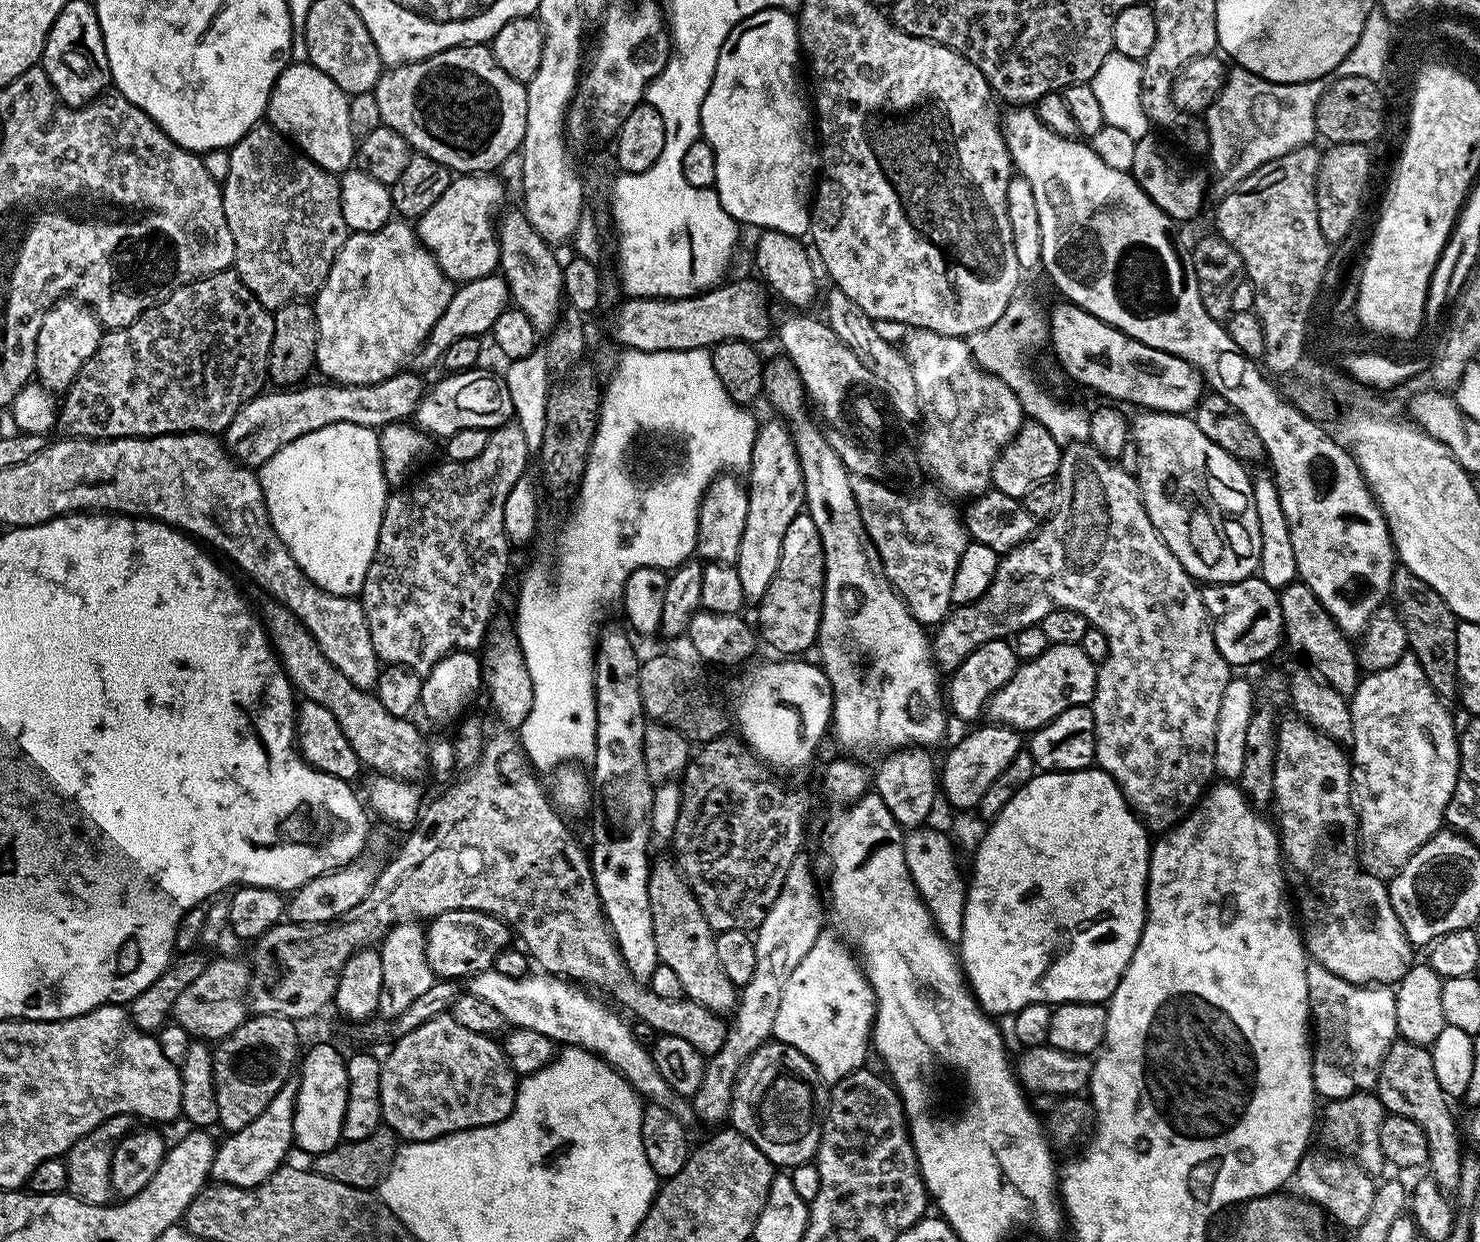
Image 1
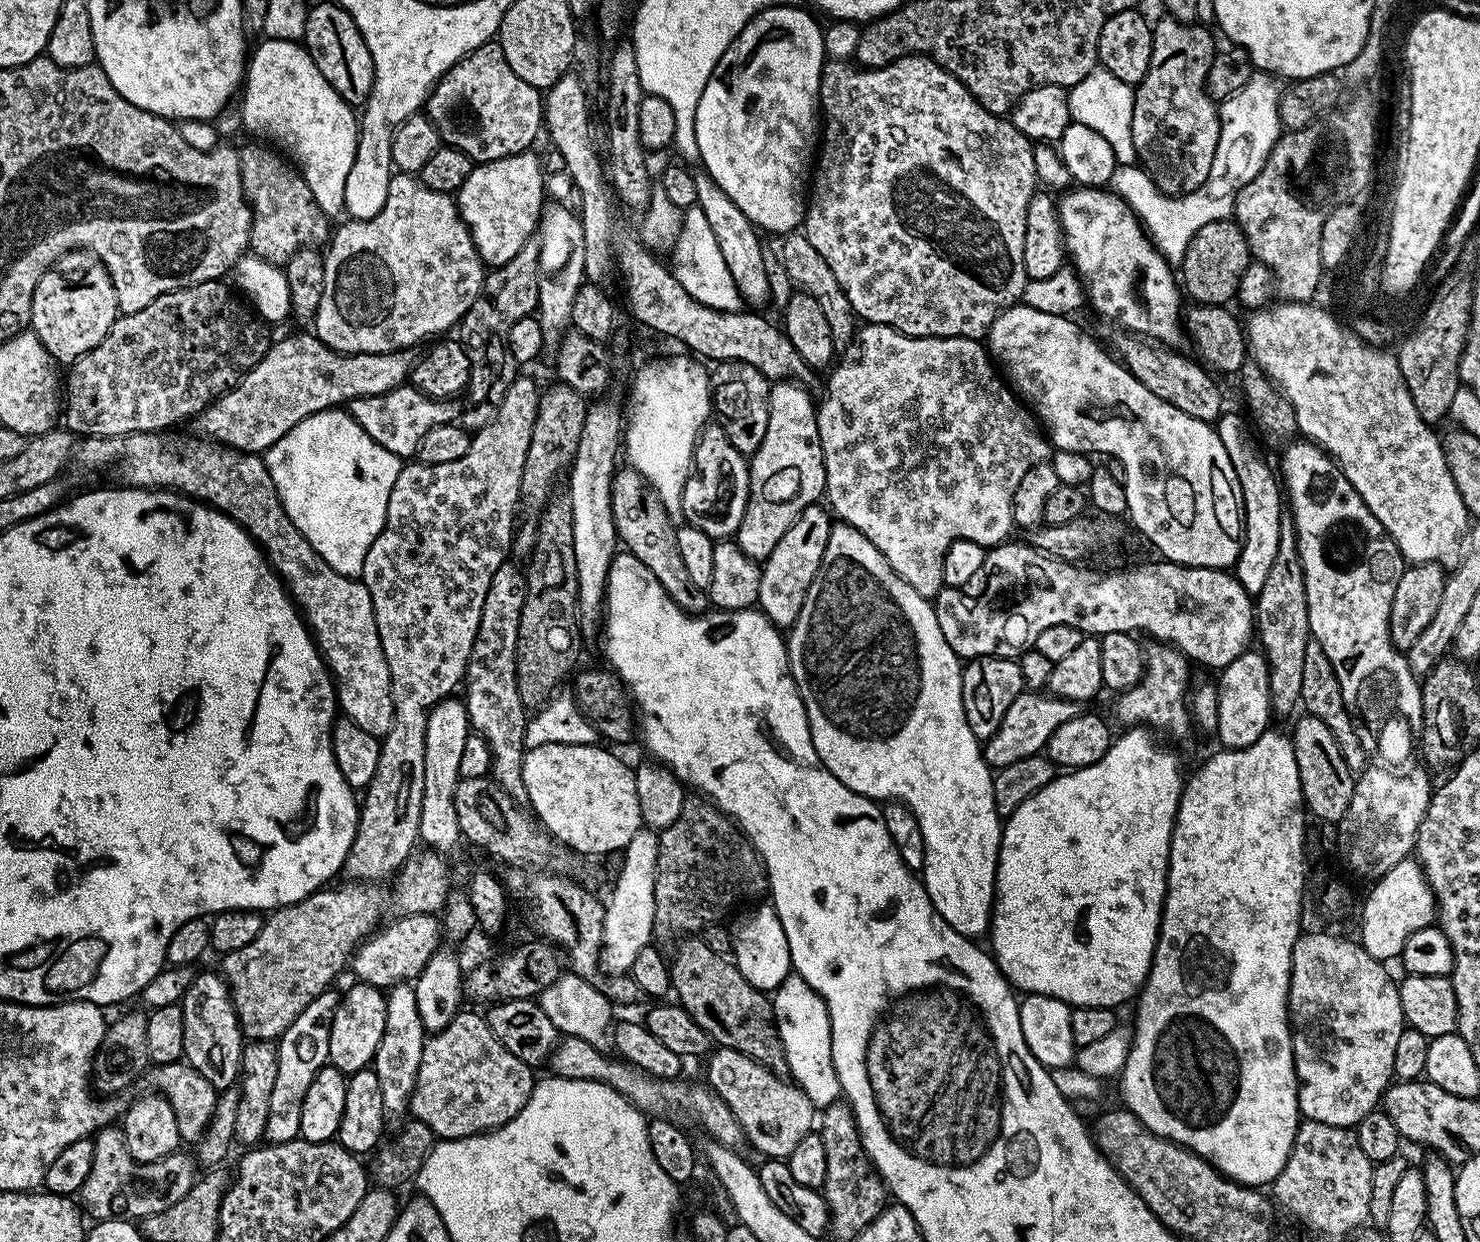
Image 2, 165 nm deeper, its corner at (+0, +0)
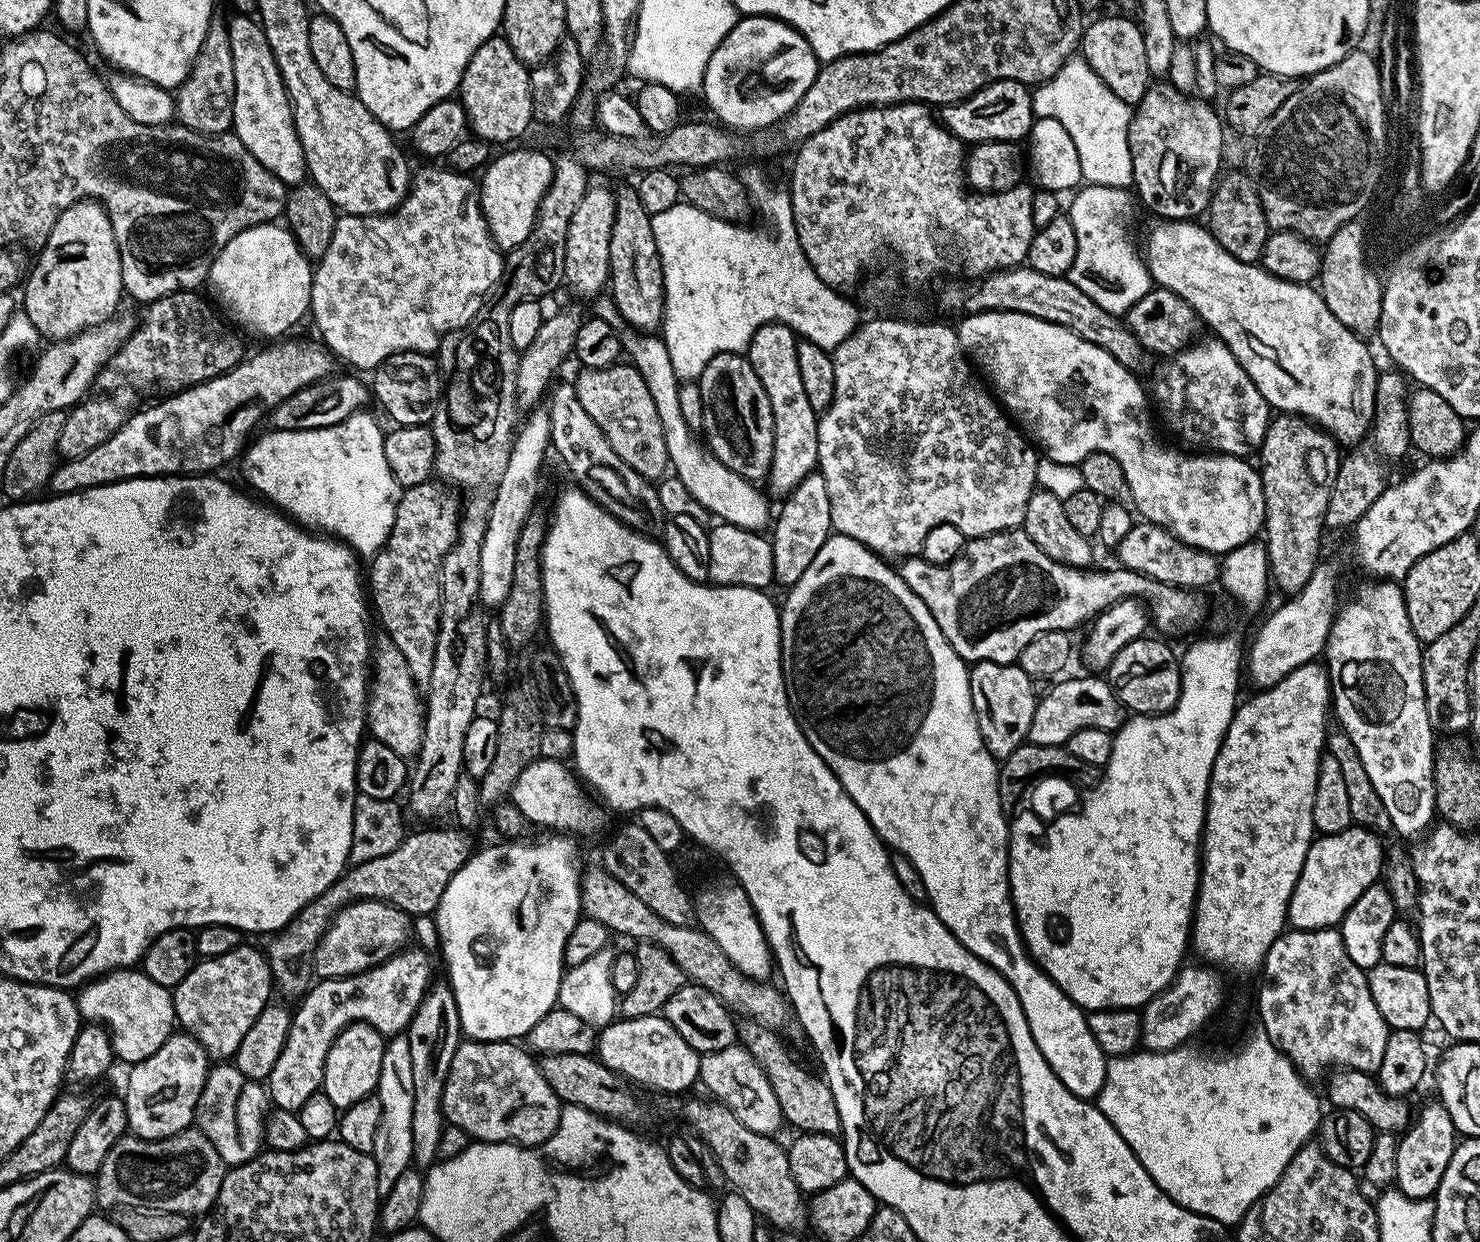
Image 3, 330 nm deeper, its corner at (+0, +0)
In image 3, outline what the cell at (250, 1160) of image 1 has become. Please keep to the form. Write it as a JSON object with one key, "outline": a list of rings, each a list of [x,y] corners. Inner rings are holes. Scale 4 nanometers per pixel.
{"outline":[[[416,946],[365,972],[313,983],[299,1001],[300,1009],[293,1011],[286,1046],[282,1046],[282,1054],[278,1054],[278,1062],[274,1062],[274,1070],[268,1075],[266,1092],[271,1103],[287,1112],[299,1113],[306,1098],[321,1091],[326,1054],[347,1024],[369,1024],[386,1038],[401,1035],[434,983],[428,958],[429,953]]]}

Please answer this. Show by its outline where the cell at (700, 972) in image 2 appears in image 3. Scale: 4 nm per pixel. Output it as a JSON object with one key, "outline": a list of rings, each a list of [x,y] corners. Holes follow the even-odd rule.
{"outline":[[[745,1019],[738,1028],[739,1043],[762,1066],[766,1078],[770,1078],[770,1086],[774,1086],[774,1094],[778,1098],[778,1106],[782,1106],[784,1123],[790,1129],[796,1128],[797,1133],[826,1134],[836,1136],[840,1132],[840,1115],[838,1102],[834,1102],[834,1094],[830,1090],[823,1075],[807,1072],[799,1068],[783,1042],[781,1033],[774,1028]]]}

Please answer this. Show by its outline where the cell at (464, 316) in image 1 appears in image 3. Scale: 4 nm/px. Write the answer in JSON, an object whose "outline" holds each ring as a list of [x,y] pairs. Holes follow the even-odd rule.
{"outline":[[[292,338],[269,343],[272,344],[269,348],[253,356],[251,353],[229,372],[181,392],[165,395],[159,401],[158,476],[215,473],[220,470],[216,468],[232,459],[235,461],[245,451],[263,416],[265,419],[281,402],[290,398],[290,394],[333,375],[334,357],[323,343],[315,339],[288,339]]]}

